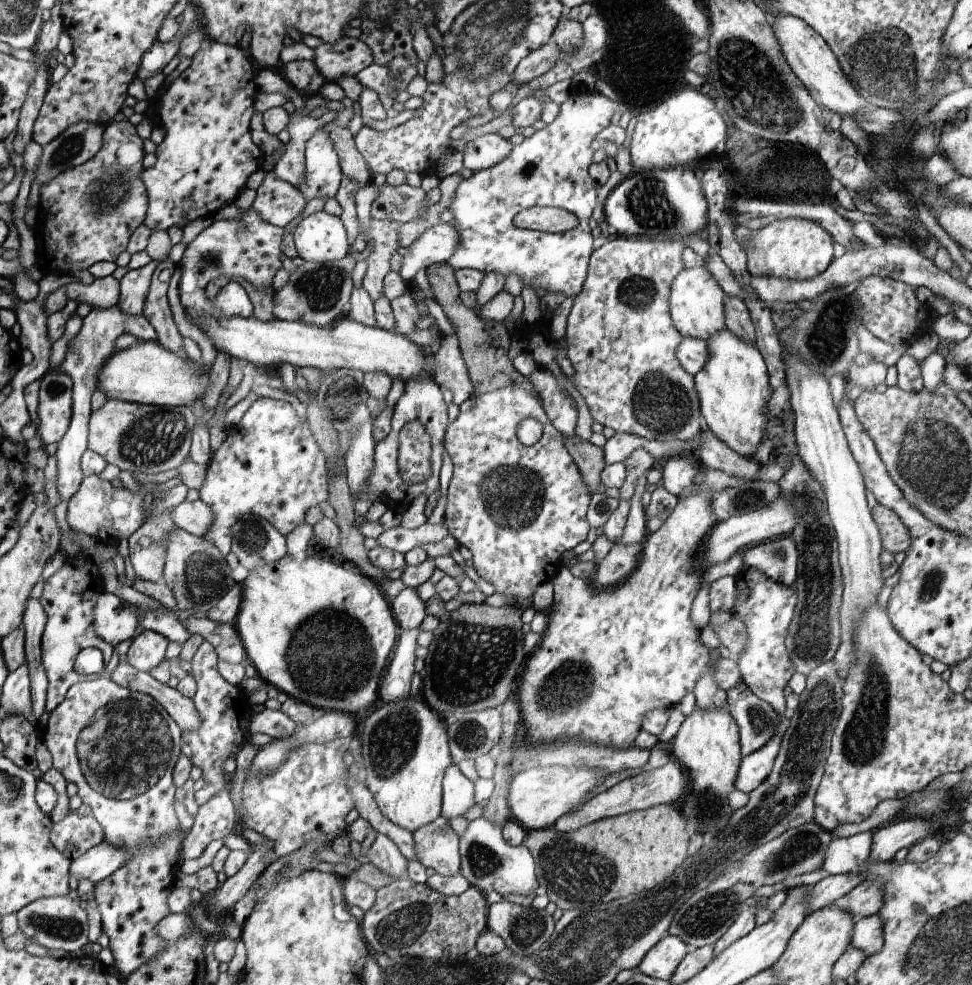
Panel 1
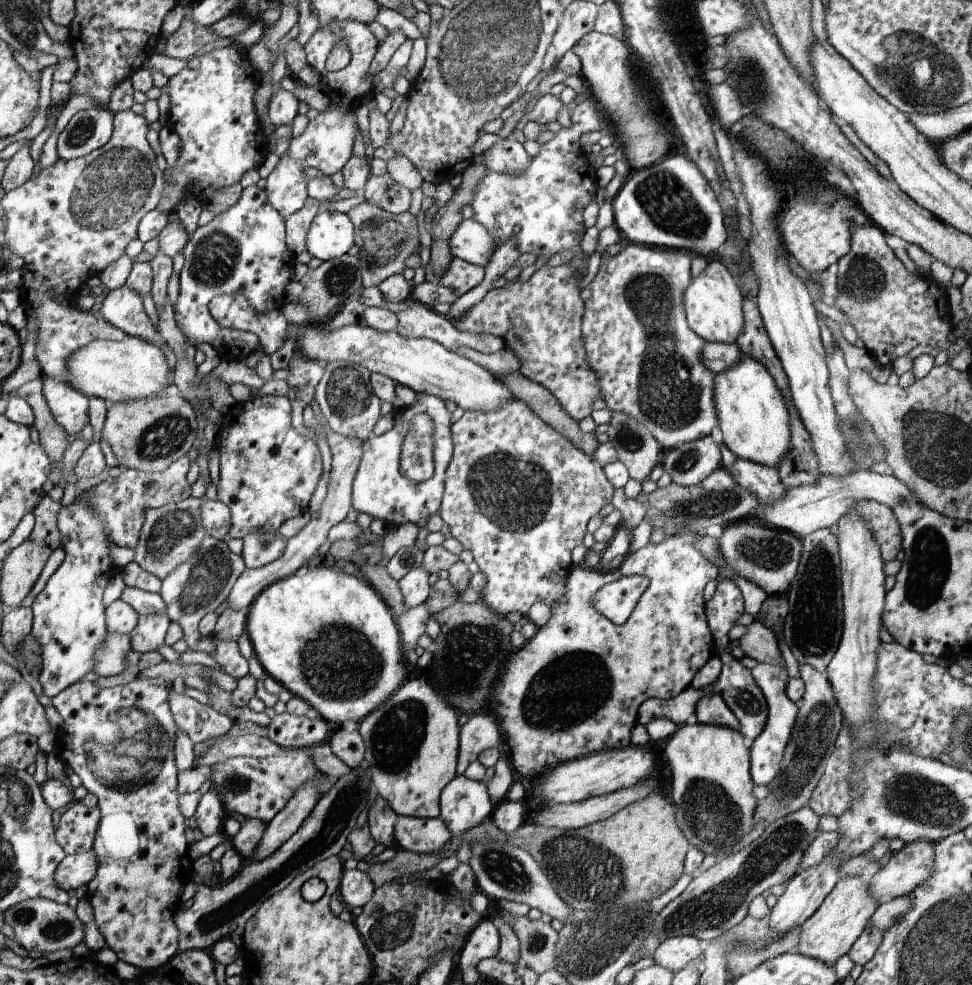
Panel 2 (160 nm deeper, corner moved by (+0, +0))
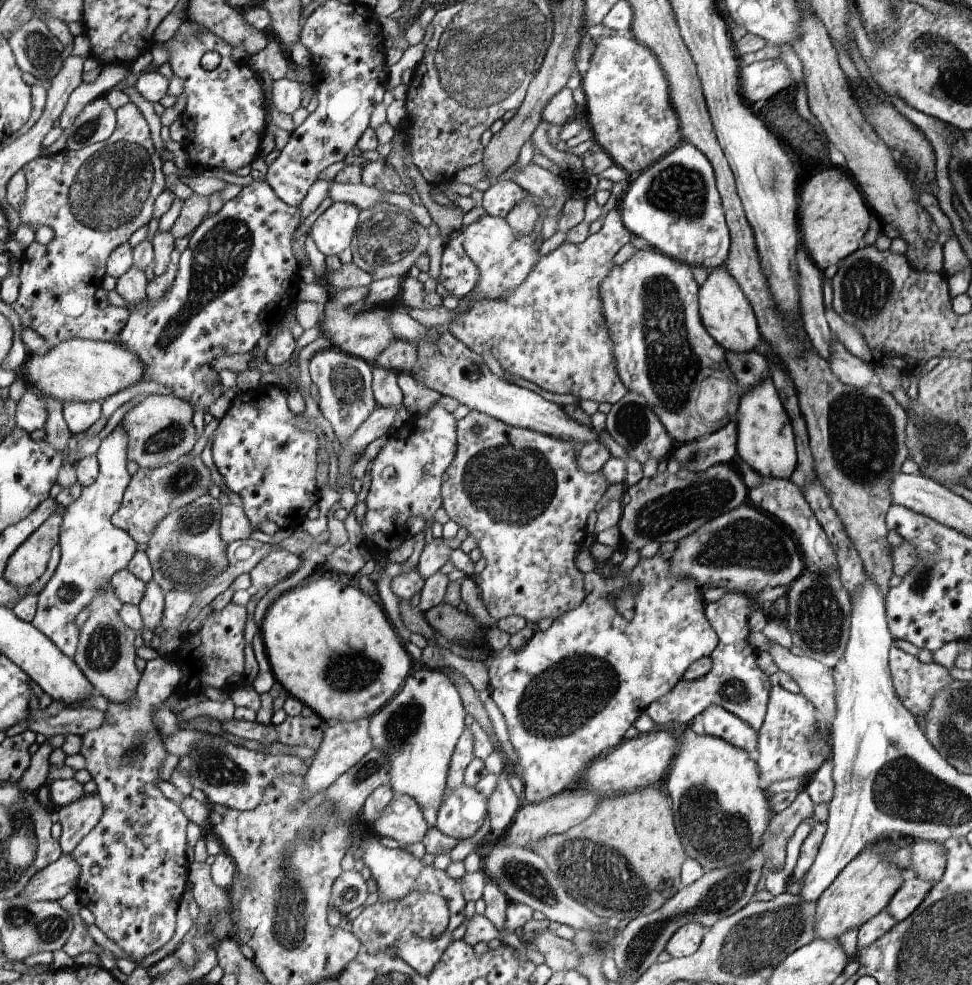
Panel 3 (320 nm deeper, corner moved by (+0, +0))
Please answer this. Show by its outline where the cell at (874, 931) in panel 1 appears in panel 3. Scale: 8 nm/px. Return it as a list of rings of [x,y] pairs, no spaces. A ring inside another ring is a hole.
[[[909,878],[896,890],[890,903],[886,906],[888,916],[892,916],[897,923],[904,922],[911,916],[924,901],[928,892],[935,886],[930,880],[920,880],[920,878]]]

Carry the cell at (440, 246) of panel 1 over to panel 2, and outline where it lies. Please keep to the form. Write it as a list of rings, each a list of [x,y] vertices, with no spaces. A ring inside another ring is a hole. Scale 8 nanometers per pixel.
[[[474,218],[462,220],[450,236],[450,252],[453,257],[489,268],[488,260],[494,254],[496,244],[488,230]]]

